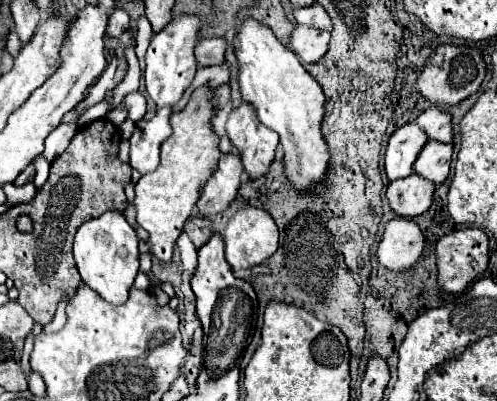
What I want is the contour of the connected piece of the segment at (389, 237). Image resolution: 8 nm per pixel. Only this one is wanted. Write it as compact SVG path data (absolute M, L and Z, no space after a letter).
M395 217L385 225L385 233L375 251L377 263L393 273L411 269L423 253L423 233L411 219Z

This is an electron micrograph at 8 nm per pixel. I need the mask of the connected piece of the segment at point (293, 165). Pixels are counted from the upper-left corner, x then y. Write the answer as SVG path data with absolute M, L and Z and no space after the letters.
M245 17L239 27L235 57L243 101L257 109L257 117L263 125L279 133L279 143L285 153L285 173L295 189L307 191L313 183L325 179L329 163L327 143L321 135L321 121L325 113L325 95L321 85L305 71L301 61L297 61L297 57L273 35L273 31L253 17Z

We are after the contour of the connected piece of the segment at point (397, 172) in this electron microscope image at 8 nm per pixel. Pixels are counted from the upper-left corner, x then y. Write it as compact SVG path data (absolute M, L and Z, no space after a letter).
M413 123L403 125L391 135L385 151L385 173L389 181L403 179L413 173L413 161L425 143L427 135Z

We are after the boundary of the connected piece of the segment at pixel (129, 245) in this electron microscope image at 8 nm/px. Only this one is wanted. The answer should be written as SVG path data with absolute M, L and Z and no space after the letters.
M107 211L97 219L83 223L77 229L73 241L73 255L81 281L97 291L101 299L109 301L111 305L121 305L127 299L127 293L133 285L135 275L139 273L139 249L137 249L137 233L127 223L121 211Z

